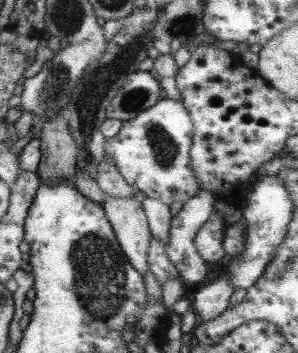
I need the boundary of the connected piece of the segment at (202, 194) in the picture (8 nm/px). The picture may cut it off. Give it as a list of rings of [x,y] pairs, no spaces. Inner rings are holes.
[[[199,191],[196,196],[182,204],[180,211],[171,219],[169,225],[168,241],[164,245],[167,258],[177,269],[180,279],[184,278],[190,283],[197,284],[206,273],[206,263],[197,252],[196,245],[193,245],[193,237],[214,212],[216,202],[217,199],[214,199],[208,191]]]

